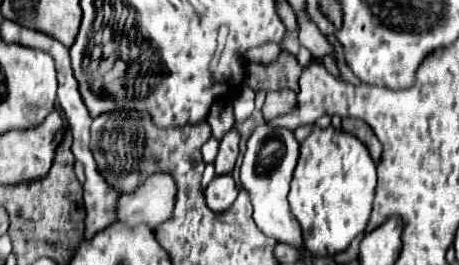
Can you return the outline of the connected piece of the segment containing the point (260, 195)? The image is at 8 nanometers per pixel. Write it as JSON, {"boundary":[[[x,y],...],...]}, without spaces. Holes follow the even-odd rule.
{"boundary":[[[260,125],[252,137],[248,139],[248,149],[244,153],[244,161],[240,167],[240,185],[248,191],[252,207],[254,207],[254,223],[266,237],[274,237],[280,243],[302,247],[302,229],[292,211],[288,209],[288,189],[292,181],[292,171],[298,161],[298,141],[294,139],[294,133],[288,129],[272,129],[268,125]],[[268,141],[278,141],[278,157],[266,161],[262,159],[260,151]]]}

